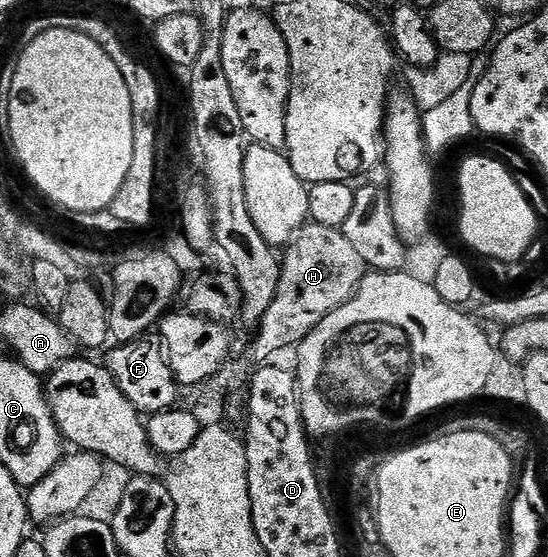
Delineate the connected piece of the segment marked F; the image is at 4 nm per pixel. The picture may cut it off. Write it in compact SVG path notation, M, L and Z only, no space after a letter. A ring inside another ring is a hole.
M147 333L141 339L111 346L106 353L104 365L108 373L112 373L120 393L124 393L124 397L128 397L130 404L143 416L149 417L161 411L169 411L179 402L180 384L172 373L170 361L166 358L161 342L153 334Z

